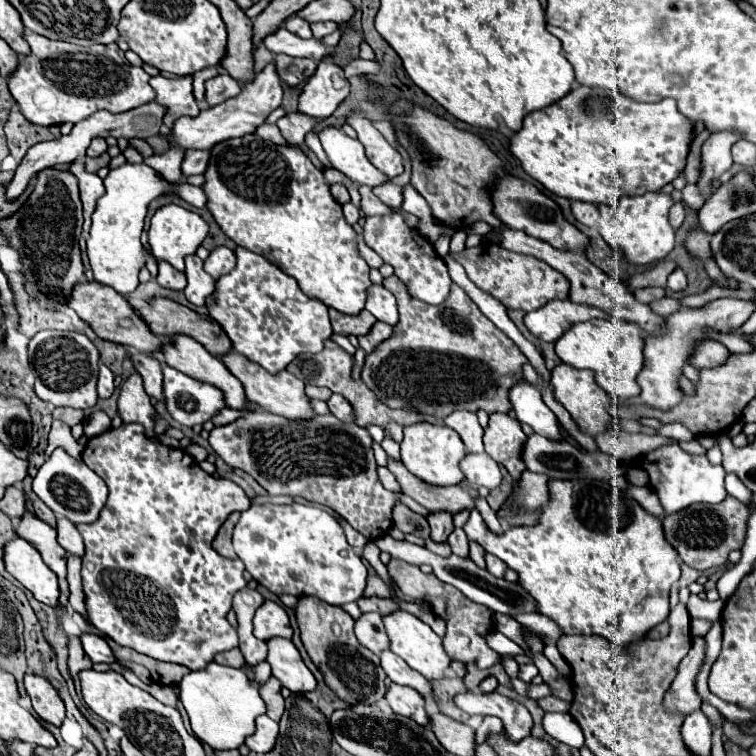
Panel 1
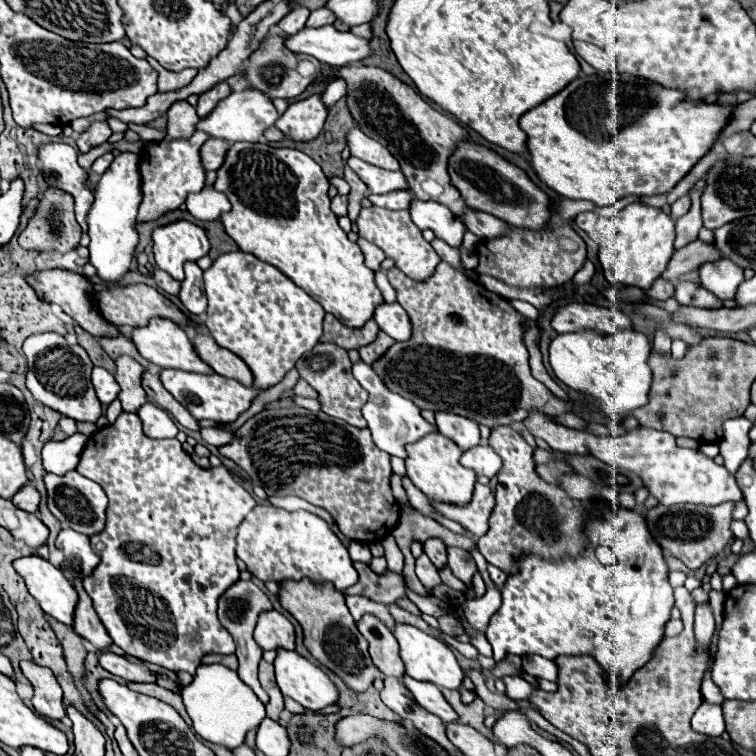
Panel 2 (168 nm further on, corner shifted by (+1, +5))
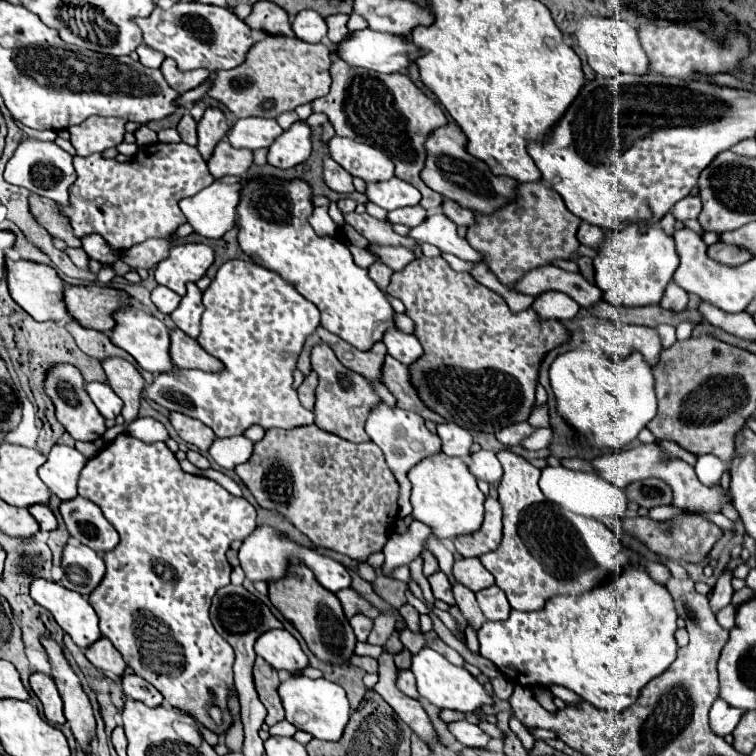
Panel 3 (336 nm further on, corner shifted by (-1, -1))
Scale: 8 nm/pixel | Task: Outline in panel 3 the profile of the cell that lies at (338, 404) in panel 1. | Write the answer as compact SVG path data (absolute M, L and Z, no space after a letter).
M229 260L217 270L217 276L203 292L203 306L205 312L201 318L201 334L197 336L197 340L205 351L223 361L225 370L209 374L177 368L169 374L157 374L153 384L145 386L145 396L169 412L177 410L185 416L201 420L219 438L243 434L251 424L285 430L313 424L313 412L301 406L297 392L293 390L293 370L297 366L297 358L303 350L305 340L319 326L319 308L307 298L303 298L279 274L245 260Z

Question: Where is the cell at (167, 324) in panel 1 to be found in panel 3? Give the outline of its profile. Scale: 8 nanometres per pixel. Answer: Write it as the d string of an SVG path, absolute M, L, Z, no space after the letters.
M69 286L65 290L65 302L69 314L81 326L93 328L105 334L113 334L115 318L113 314L131 306L131 296L125 290L101 288L101 286Z

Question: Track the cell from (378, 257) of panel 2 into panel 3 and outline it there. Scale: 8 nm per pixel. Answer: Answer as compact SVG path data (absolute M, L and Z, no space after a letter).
M375 262L375 264L371 264L371 266L369 266L369 276L373 278L373 282L375 282L381 290L385 290L385 288L387 288L391 274L393 274L393 270L391 270L391 268L387 268L387 266L385 266L385 264L381 264L381 262Z

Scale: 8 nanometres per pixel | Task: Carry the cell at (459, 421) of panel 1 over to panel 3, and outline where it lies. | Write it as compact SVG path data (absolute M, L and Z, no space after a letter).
M445 422L445 424L437 424L437 434L443 442L443 452L449 454L449 456L459 456L463 460L469 458L469 448L473 444L473 438L471 434L457 426L455 422Z

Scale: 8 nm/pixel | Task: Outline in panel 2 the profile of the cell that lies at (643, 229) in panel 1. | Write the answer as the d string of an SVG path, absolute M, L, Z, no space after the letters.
M629 204L625 210L607 220L599 238L599 262L611 284L633 286L647 292L665 272L675 248L675 222L659 208Z

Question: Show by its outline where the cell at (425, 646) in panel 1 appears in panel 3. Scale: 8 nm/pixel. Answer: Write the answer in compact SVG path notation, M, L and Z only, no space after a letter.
M425 646L411 658L411 672L417 678L417 690L423 698L427 698L431 704L439 708L451 708L451 710L461 710L461 712L473 712L475 708L481 708L483 704L491 704L491 698L483 690L481 684L485 684L489 678L481 674L479 678L473 678L465 668L451 664L445 656L435 652L433 648Z

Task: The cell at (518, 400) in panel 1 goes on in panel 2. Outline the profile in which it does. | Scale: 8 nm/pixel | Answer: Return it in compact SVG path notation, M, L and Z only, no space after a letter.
M535 412L525 422L525 428L535 436L543 438L555 452L585 456L591 454L597 460L603 460L611 468L617 470L631 470L641 476L649 494L657 498L660 504L703 504L703 506L717 506L723 502L739 502L743 494L735 482L735 476L725 470L725 466L715 464L711 458L701 454L699 450L679 448L675 444L675 436L669 432L659 432L653 428L639 428L631 430L623 436L593 436L581 430L569 430L561 424L549 420L549 416Z

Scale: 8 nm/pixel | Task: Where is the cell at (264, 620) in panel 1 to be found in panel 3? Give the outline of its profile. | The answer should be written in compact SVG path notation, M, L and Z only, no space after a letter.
M285 628L269 630L267 634L261 634L259 640L255 642L255 652L257 656L265 658L273 668L287 670L291 674L295 674L297 670L309 664L297 638Z

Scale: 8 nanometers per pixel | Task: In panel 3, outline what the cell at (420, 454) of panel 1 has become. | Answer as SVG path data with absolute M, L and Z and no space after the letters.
M443 452L427 456L409 470L409 480L413 486L413 518L429 524L437 538L455 538L459 534L471 534L479 530L483 522L485 494L479 490L475 476L461 458L447 456Z

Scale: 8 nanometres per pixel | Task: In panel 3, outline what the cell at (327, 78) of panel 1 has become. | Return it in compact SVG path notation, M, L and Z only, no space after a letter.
M297 120L287 128L281 136L275 138L275 142L269 146L267 162L279 168L291 168L311 154L311 136L313 128L305 120Z

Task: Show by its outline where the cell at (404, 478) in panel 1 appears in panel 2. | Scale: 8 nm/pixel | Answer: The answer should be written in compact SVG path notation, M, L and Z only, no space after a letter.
M477 482L473 500L467 506L435 504L435 508L443 516L459 522L473 540L479 540L489 530L489 516L495 508L495 494L491 492L489 486L483 486Z

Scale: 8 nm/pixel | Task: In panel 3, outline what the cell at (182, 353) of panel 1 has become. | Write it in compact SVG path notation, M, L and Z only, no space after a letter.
M129 306L123 312L117 312L115 320L117 320L117 326L111 336L113 344L117 344L125 352L129 352L143 370L153 372L153 374L163 374L163 372L175 370L175 364L171 362L171 354L169 354L169 348L171 348L169 328L161 320L147 314L139 306Z

